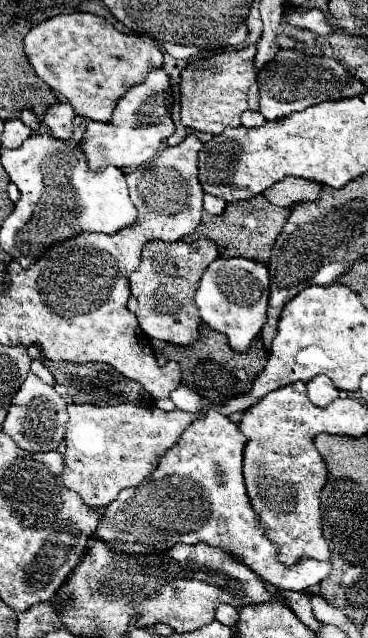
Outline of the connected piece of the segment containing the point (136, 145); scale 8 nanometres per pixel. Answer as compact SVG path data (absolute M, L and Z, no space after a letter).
M163 68L149 72L143 84L131 86L127 94L117 102L109 122L93 122L93 120L87 122L79 148L83 150L87 158L89 170L101 172L107 166L115 166L115 168L135 166L137 168L149 162L155 156L159 144L175 132L171 112L169 112L171 104L173 104L173 96L169 86L169 76Z

